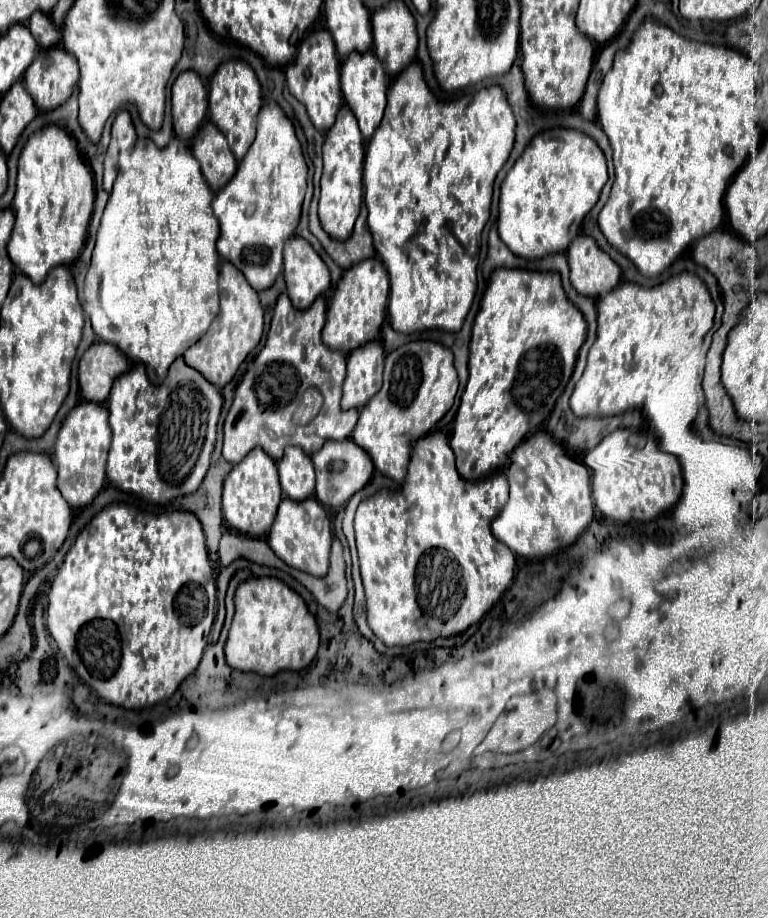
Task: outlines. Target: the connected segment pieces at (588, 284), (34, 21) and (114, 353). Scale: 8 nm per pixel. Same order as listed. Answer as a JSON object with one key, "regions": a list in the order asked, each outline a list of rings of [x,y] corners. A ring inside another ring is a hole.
{"regions":[[[[578,234],[566,250],[570,280],[582,296],[598,298],[622,280],[620,266],[596,244],[592,236]]],[[[36,10],[30,20],[28,20],[28,28],[32,32],[32,36],[38,40],[40,46],[48,48],[48,46],[54,46],[60,42],[60,34],[56,30],[56,26],[52,24],[52,20],[42,12],[42,10]]],[[[94,342],[78,364],[80,392],[84,400],[104,402],[116,376],[128,370],[128,358],[108,342]]]]}

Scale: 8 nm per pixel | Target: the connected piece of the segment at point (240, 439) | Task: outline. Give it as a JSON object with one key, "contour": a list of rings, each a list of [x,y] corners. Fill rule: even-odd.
{"contour":[[[286,292],[278,296],[268,338],[236,386],[234,402],[224,422],[222,456],[228,462],[240,462],[256,446],[264,448],[274,460],[282,458],[286,446],[300,446],[306,454],[312,454],[322,448],[326,438],[344,440],[352,434],[358,420],[358,410],[340,408],[342,382],[346,376],[346,354],[326,348],[320,340],[322,324],[327,317],[327,302],[324,299],[322,296],[316,298],[308,310],[296,310]],[[310,386],[316,386],[322,392],[324,408],[314,424],[296,426],[292,422],[292,412],[304,390]]]}

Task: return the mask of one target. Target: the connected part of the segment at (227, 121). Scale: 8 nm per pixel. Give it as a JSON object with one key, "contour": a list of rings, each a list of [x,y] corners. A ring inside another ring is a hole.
{"contour":[[[228,60],[218,66],[214,76],[210,78],[210,96],[208,96],[208,120],[226,136],[230,150],[236,160],[242,160],[252,138],[254,138],[254,116],[262,104],[260,84],[250,68],[250,64],[242,60]]]}

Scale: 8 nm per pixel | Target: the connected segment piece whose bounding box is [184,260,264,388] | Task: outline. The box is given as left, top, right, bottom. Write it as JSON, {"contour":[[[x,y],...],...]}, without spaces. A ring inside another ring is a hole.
{"contour":[[[222,260],[218,284],[220,312],[214,316],[214,324],[210,324],[208,332],[184,352],[184,362],[192,368],[198,368],[198,372],[202,372],[214,386],[224,388],[232,380],[244,358],[258,346],[264,332],[264,310],[260,306],[256,290],[250,288],[242,272],[238,272],[238,268],[234,268],[226,260]]]}

